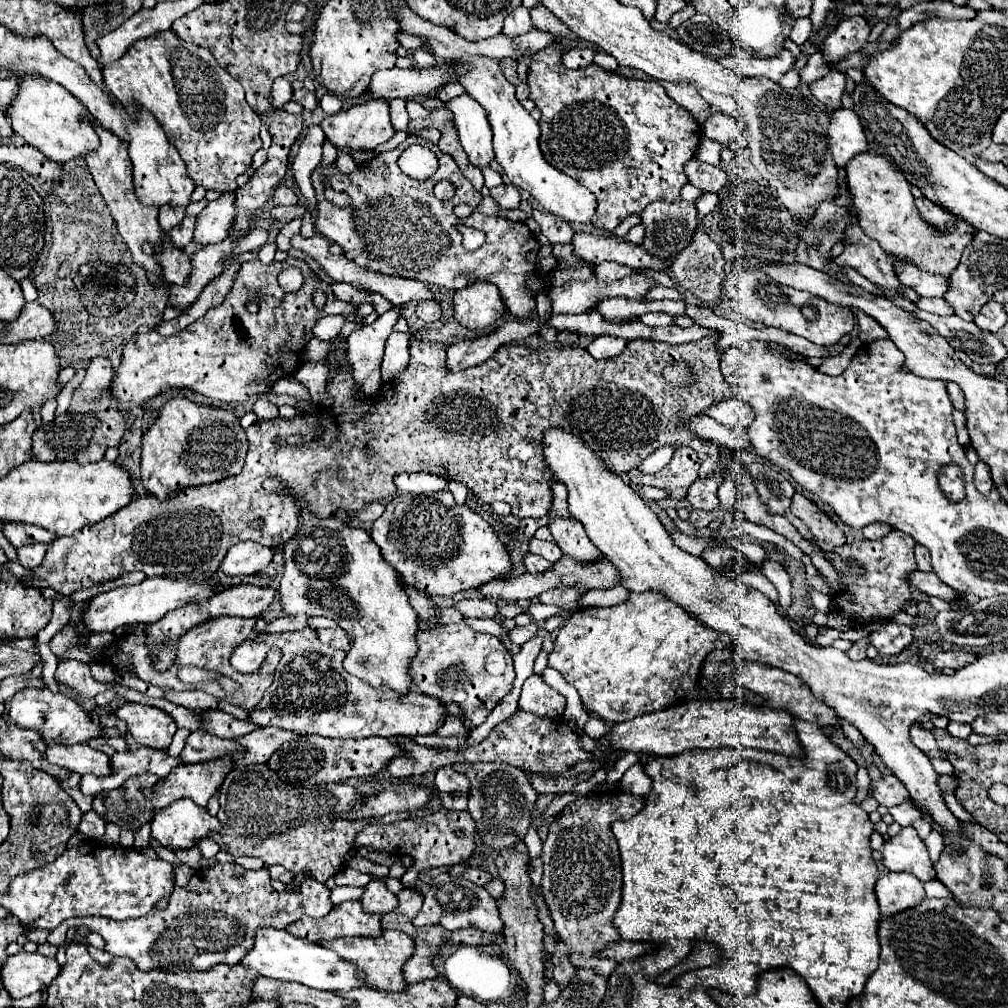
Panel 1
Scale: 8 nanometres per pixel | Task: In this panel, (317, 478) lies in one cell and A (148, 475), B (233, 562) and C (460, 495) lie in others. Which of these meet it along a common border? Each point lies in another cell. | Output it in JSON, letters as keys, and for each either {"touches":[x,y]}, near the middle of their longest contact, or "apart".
{"A":{"touches":[208,482]},"B":{"touches":[240,542]},"C":{"touches":[462,481]}}

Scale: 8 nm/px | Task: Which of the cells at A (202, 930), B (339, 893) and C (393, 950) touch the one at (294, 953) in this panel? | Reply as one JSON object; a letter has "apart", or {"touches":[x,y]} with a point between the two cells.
{"A":{"touches":[256,934]},"B":"apart","C":{"touches":[346,959]}}

